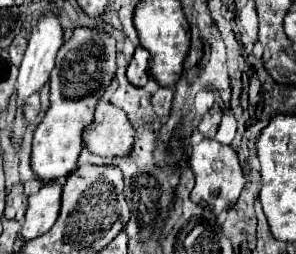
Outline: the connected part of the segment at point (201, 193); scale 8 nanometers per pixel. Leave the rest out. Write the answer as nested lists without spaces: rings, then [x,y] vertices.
[[[204,139],[204,141],[200,141],[198,145],[192,147],[190,165],[192,165],[194,175],[196,175],[196,185],[190,193],[192,201],[212,209],[216,215],[222,209],[230,209],[236,203],[236,199],[238,199],[238,195],[240,195],[246,181],[244,181],[242,167],[238,163],[238,155],[232,147],[222,145],[216,139]]]

